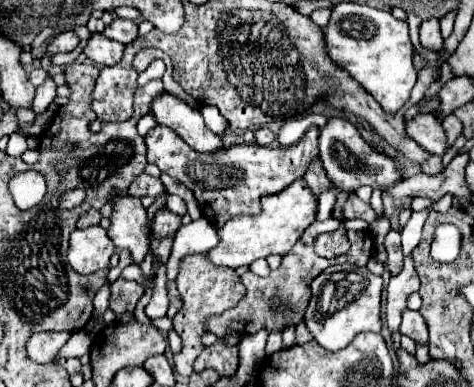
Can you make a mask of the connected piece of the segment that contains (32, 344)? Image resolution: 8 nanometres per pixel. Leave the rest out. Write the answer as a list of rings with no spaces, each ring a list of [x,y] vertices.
[[[38,332],[32,334],[28,340],[28,356],[34,362],[52,362],[54,356],[58,354],[58,350],[68,342],[70,332]]]

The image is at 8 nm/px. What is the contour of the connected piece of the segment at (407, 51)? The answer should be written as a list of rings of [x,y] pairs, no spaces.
[[[338,2],[332,8],[328,26],[324,28],[326,52],[332,62],[346,70],[386,112],[396,112],[410,98],[416,84],[416,70],[412,66],[412,42],[408,24],[396,20],[390,12],[356,2]]]

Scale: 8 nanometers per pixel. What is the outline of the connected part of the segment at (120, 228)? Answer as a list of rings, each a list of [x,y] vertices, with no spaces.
[[[112,196],[110,204],[112,214],[108,236],[118,248],[128,248],[132,252],[134,264],[140,264],[148,252],[146,208],[138,198],[132,196]]]

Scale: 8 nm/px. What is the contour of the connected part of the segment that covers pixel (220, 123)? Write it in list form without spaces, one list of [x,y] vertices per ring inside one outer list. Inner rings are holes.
[[[202,106],[202,116],[204,116],[206,126],[214,134],[222,134],[228,128],[228,122],[222,118],[222,114],[216,110],[216,106]]]

